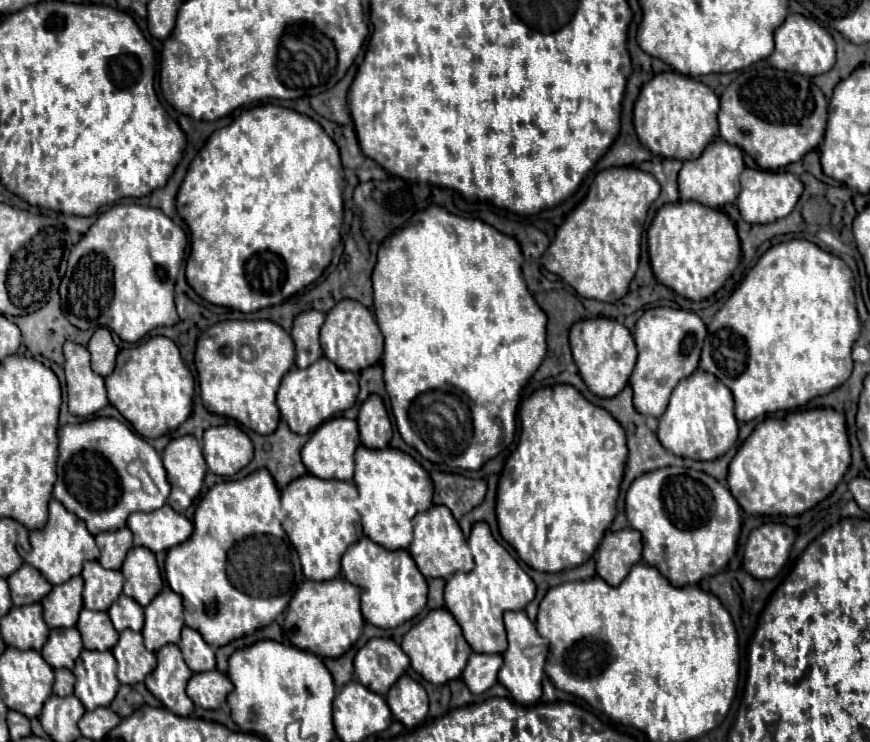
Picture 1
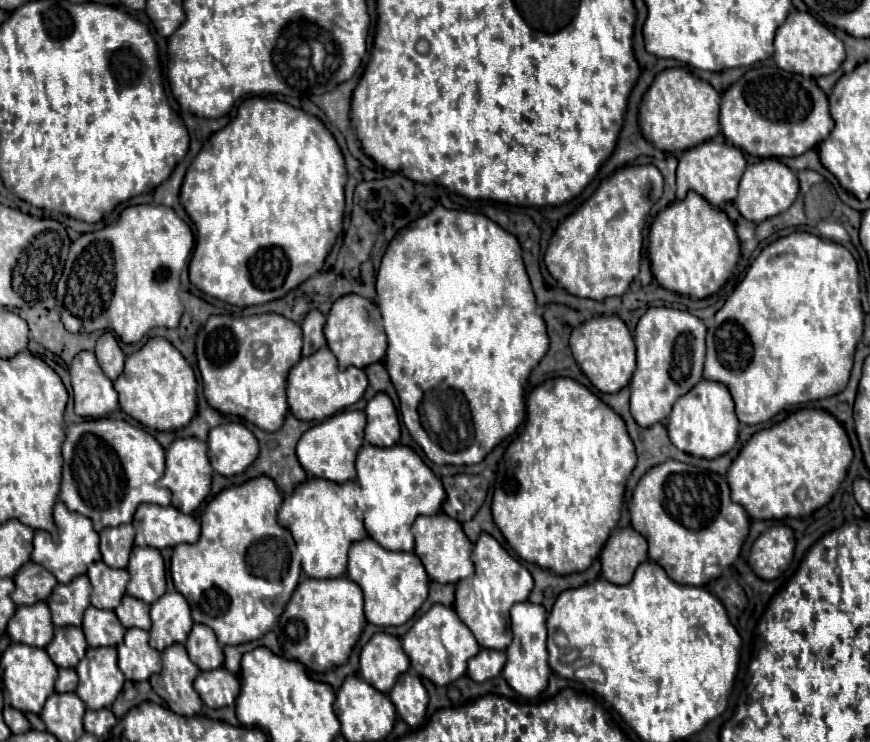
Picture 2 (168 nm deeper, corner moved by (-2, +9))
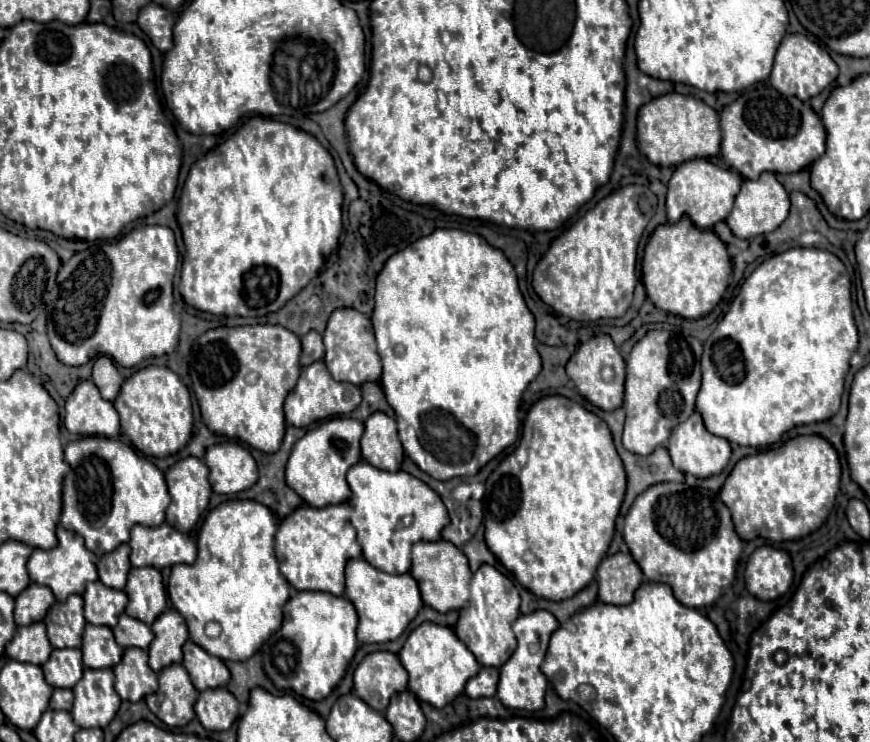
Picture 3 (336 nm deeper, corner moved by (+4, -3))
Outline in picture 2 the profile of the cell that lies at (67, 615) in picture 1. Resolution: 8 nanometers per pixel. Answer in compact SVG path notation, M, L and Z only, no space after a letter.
M77 576L69 584L57 584L57 594L65 598L63 604L49 600L49 610L55 626L81 626L81 616L89 608L91 584L87 576Z

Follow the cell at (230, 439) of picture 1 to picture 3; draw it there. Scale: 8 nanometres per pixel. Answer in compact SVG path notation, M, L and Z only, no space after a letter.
M235 442L209 446L205 464L211 470L209 482L217 494L235 494L257 482L257 464L253 456Z

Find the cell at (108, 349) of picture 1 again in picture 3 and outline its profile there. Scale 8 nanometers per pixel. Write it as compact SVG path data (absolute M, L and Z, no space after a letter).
M99 356L93 364L93 382L105 400L115 400L121 388L121 374L109 356Z

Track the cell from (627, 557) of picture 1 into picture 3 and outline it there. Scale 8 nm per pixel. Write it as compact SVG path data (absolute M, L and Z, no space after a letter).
M627 552L605 556L597 570L599 600L605 604L629 604L635 588L643 580L643 572L635 558Z

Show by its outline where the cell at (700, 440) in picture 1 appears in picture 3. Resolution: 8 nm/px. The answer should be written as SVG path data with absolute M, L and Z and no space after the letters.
M695 410L683 424L677 424L673 430L671 430L671 436L667 440L667 450L669 450L669 456L673 460L673 466L685 474L693 474L697 478L709 478L709 476L715 476L719 474L729 458L731 458L731 444L729 440L723 440L721 436L715 436L711 432L707 432L703 428L703 420L699 416L699 412Z

